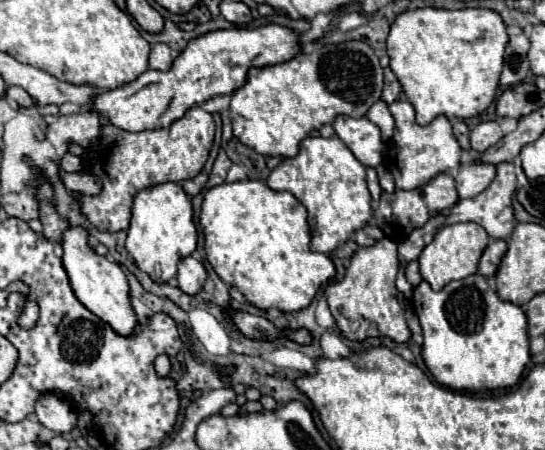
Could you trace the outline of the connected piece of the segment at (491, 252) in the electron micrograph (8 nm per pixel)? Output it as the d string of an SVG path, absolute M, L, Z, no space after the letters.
M490 239L486 251L484 251L482 259L480 259L478 273L482 273L486 279L494 277L496 271L498 271L500 261L504 257L504 253L506 253L506 241L502 241L502 239Z

